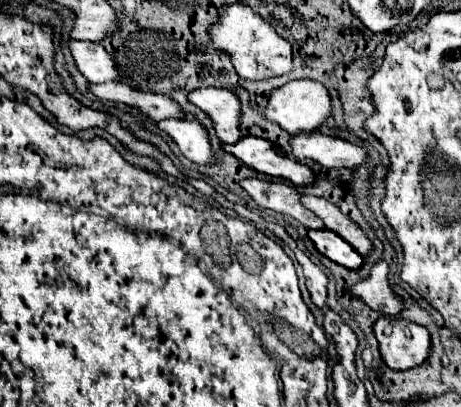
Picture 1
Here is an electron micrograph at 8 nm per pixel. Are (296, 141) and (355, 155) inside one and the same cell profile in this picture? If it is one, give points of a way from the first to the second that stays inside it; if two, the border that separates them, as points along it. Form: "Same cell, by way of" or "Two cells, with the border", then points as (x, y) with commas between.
Same cell, by way of (326, 154)

